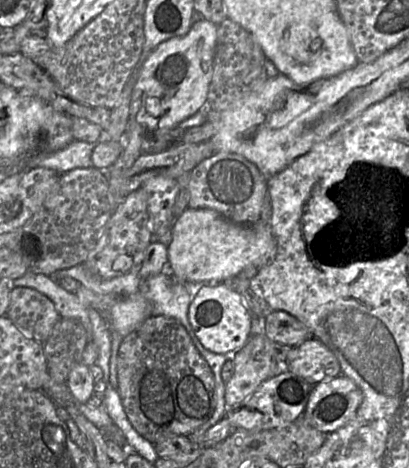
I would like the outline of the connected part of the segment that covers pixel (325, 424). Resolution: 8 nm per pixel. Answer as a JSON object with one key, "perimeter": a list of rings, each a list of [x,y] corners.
{"perimeter":[[[341,374],[314,385],[304,417],[318,430],[330,434],[351,421],[361,404],[361,389]]]}

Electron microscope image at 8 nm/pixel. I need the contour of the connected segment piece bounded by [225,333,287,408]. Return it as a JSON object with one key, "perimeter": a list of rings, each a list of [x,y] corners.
{"perimeter":[[[264,334],[251,335],[246,345],[236,351],[233,374],[225,383],[225,403],[238,408],[264,382],[286,370],[285,362],[276,362],[270,354],[272,342]]]}

